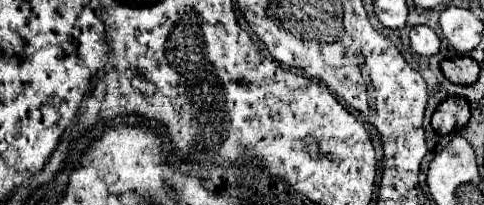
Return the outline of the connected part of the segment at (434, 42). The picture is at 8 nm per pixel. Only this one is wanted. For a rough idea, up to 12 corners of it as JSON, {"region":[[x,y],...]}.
{"region":[[426,25],[412,27],[414,53],[432,57],[440,39]]}

